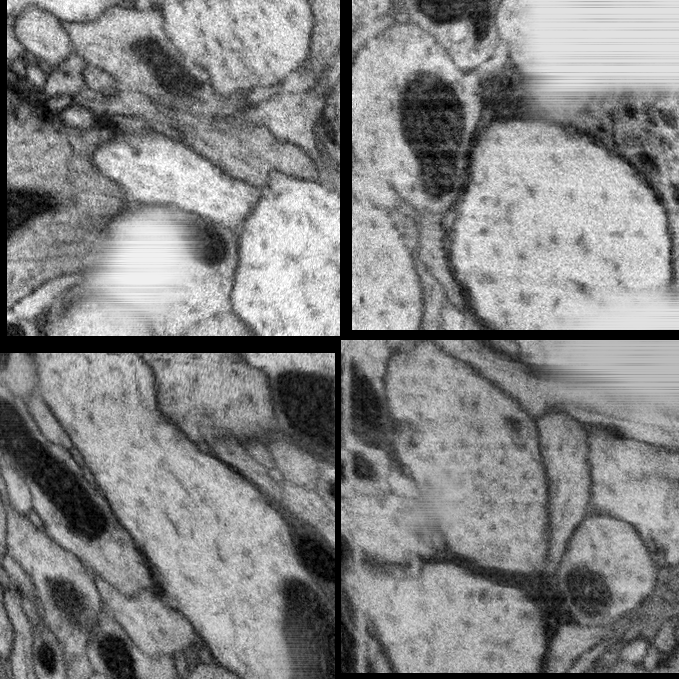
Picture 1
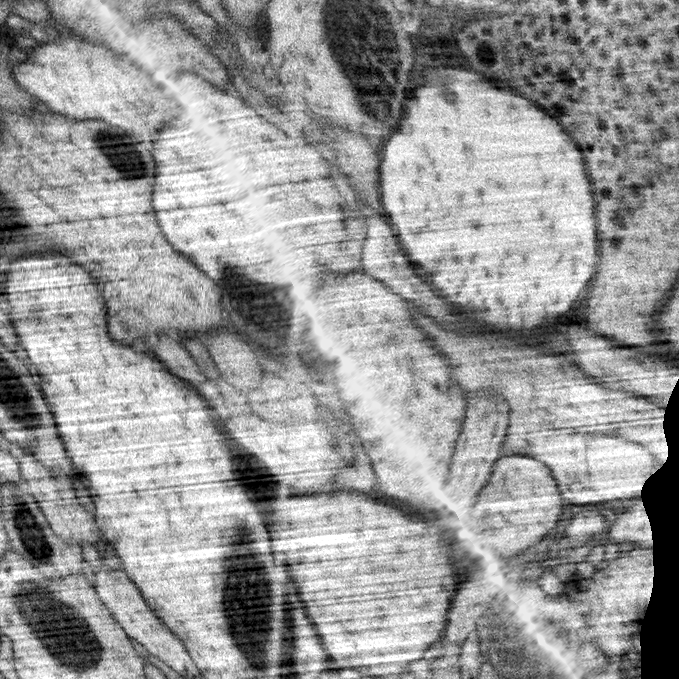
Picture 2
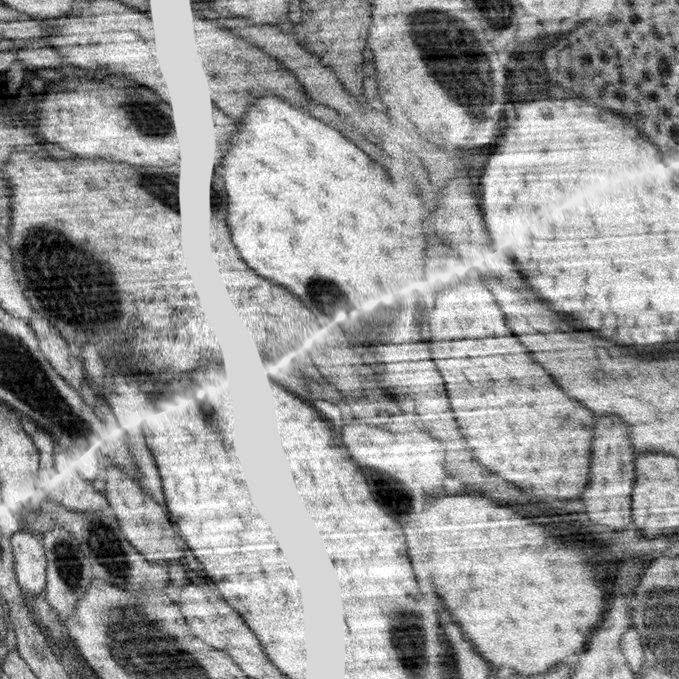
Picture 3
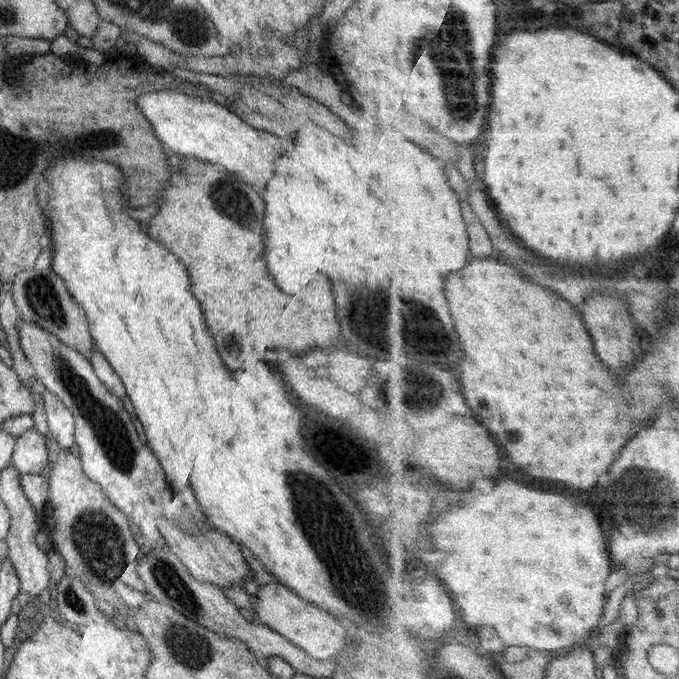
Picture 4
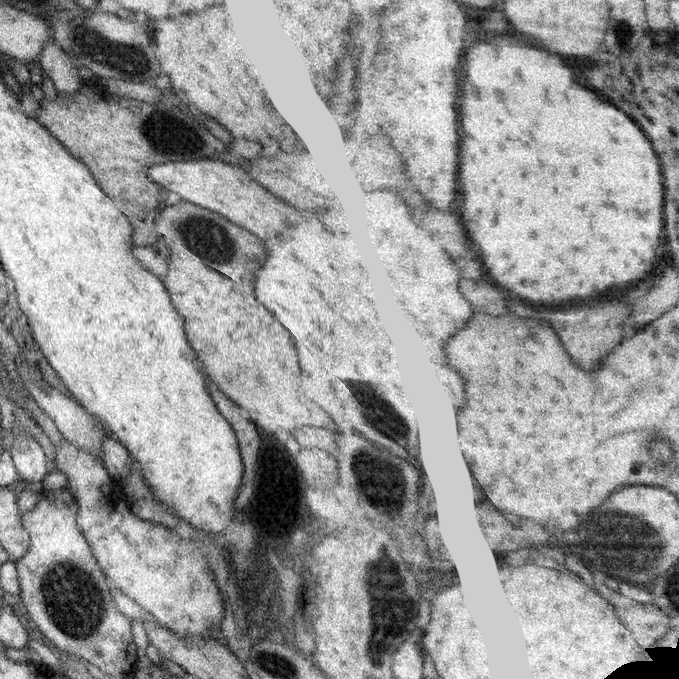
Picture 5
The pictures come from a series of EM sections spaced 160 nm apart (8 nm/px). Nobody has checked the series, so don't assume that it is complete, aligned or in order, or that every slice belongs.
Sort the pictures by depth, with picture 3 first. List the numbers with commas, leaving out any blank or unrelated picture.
3, 2, 1, 4, 5

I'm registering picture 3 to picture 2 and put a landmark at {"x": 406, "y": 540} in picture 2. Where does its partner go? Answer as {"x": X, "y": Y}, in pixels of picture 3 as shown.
{"x": 556, "y": 537}

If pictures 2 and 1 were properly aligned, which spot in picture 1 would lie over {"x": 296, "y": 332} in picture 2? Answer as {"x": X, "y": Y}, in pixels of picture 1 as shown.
{"x": 346, "y": 398}

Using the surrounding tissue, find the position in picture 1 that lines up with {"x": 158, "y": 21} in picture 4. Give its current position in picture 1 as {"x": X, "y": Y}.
{"x": 141, "y": 75}

